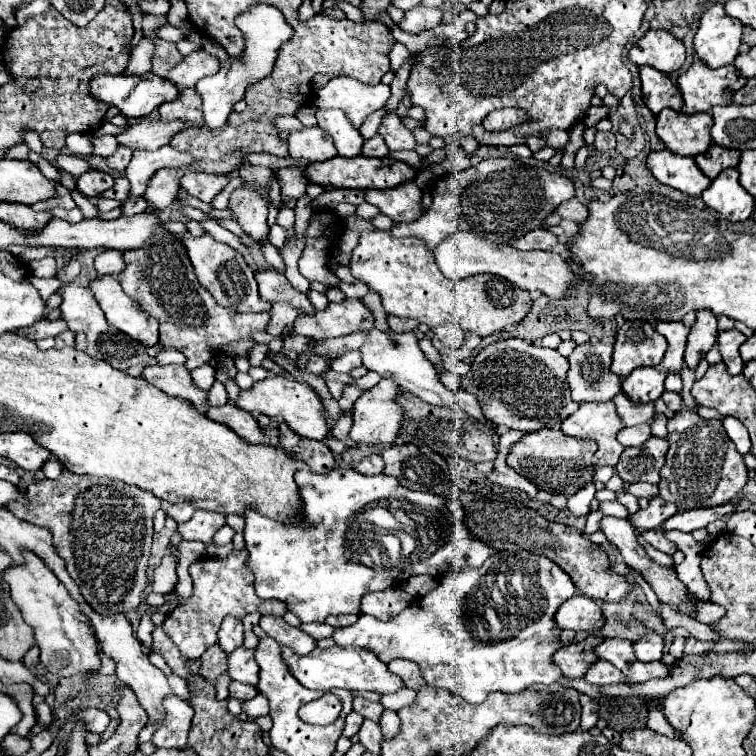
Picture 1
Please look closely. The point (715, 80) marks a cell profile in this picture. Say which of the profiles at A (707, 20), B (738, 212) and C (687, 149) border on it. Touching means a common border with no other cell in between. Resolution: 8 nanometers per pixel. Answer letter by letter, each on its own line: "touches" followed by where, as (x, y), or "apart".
A: touches (713, 67)
B: apart
C: touches (694, 113)

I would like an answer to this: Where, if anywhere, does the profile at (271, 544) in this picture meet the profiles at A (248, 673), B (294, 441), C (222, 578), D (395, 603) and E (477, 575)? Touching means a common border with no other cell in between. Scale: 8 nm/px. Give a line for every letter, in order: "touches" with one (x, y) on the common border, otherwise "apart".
A: apart
B: touches (317, 471)
C: touches (251, 574)
D: touches (374, 592)
E: touches (468, 565)

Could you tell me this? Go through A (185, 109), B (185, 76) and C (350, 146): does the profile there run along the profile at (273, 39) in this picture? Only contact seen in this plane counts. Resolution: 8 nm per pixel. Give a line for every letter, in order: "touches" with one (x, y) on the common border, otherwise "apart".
A: touches (201, 105)
B: touches (206, 76)
C: apart

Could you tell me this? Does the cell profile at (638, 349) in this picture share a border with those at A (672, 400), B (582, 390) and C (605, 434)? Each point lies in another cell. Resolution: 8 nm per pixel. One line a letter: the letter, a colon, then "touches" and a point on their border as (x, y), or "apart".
A: apart
B: touches (611, 363)
C: apart

